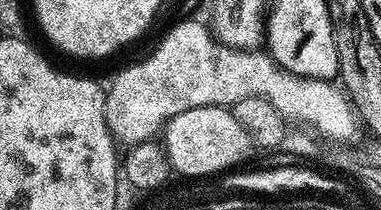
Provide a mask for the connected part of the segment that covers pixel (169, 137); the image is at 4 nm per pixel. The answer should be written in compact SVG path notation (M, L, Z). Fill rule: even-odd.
M221 105L181 111L181 115L167 122L161 133L161 146L168 166L183 177L207 177L210 173L234 170L243 157L243 141L245 134L234 112Z

